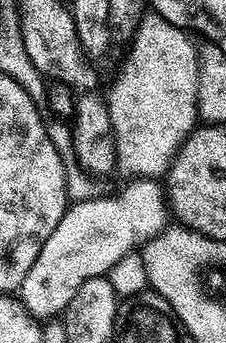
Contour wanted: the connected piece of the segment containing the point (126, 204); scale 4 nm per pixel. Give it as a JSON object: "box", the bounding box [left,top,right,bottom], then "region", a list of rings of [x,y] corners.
{"box":[17,177,169,321],"region":[[[135,177],[116,195],[102,195],[81,199],[68,206],[49,240],[38,251],[36,261],[25,273],[17,295],[35,319],[49,321],[60,316],[85,281],[111,273],[107,271],[113,270],[123,258],[124,262],[132,252],[168,226],[169,198],[158,178]]]}

